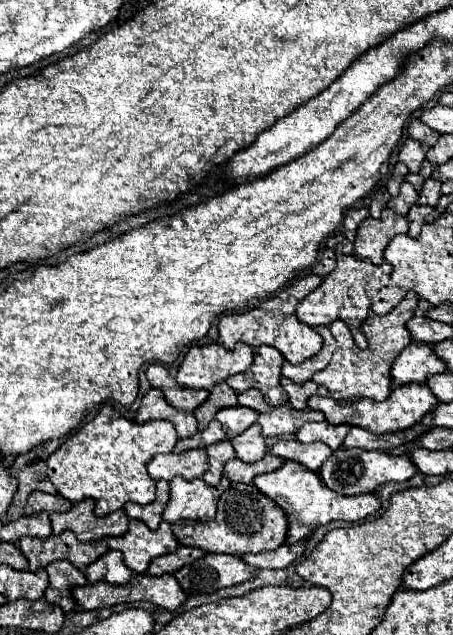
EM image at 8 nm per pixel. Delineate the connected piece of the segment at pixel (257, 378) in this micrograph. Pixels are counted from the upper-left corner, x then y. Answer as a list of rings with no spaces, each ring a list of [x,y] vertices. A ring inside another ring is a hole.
[[[261,345],[255,349],[255,361],[249,371],[237,373],[227,377],[229,387],[233,387],[237,393],[247,391],[251,387],[259,389],[263,397],[267,397],[271,387],[279,387],[281,383],[281,365],[283,365],[283,355],[269,345]]]

